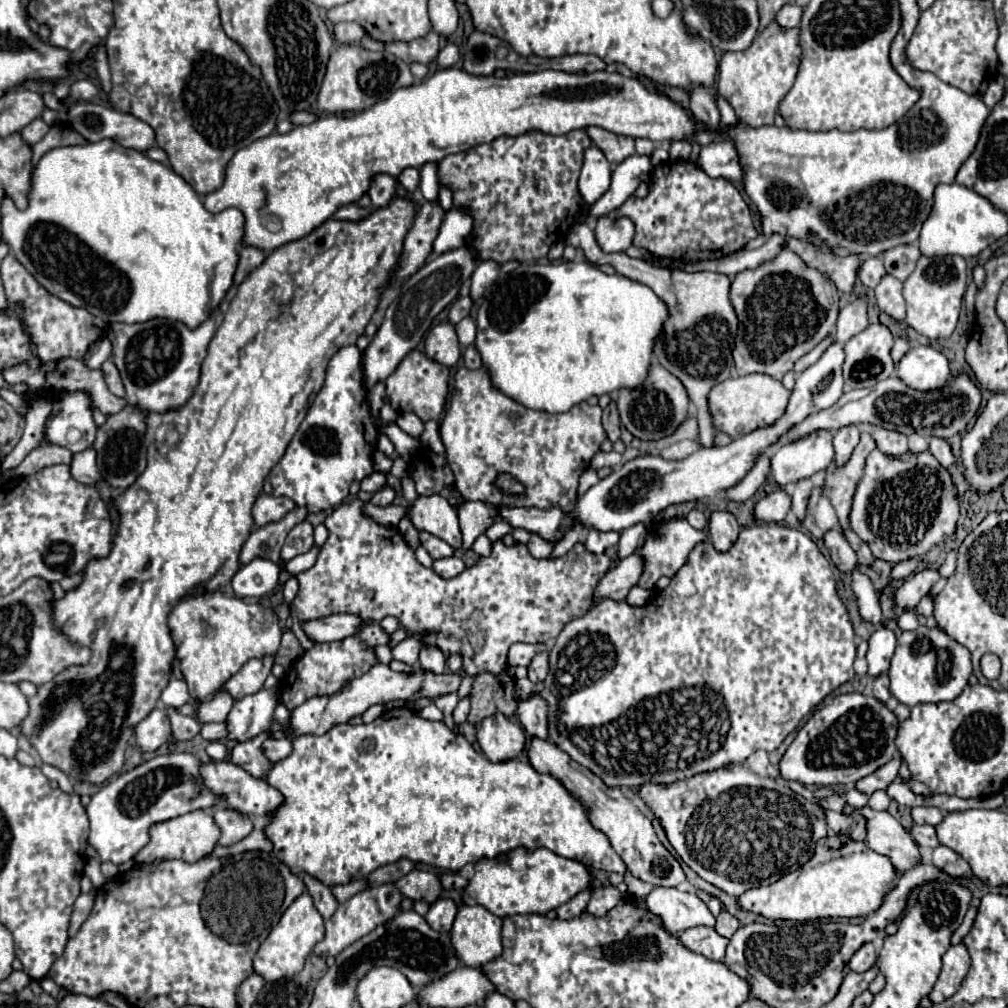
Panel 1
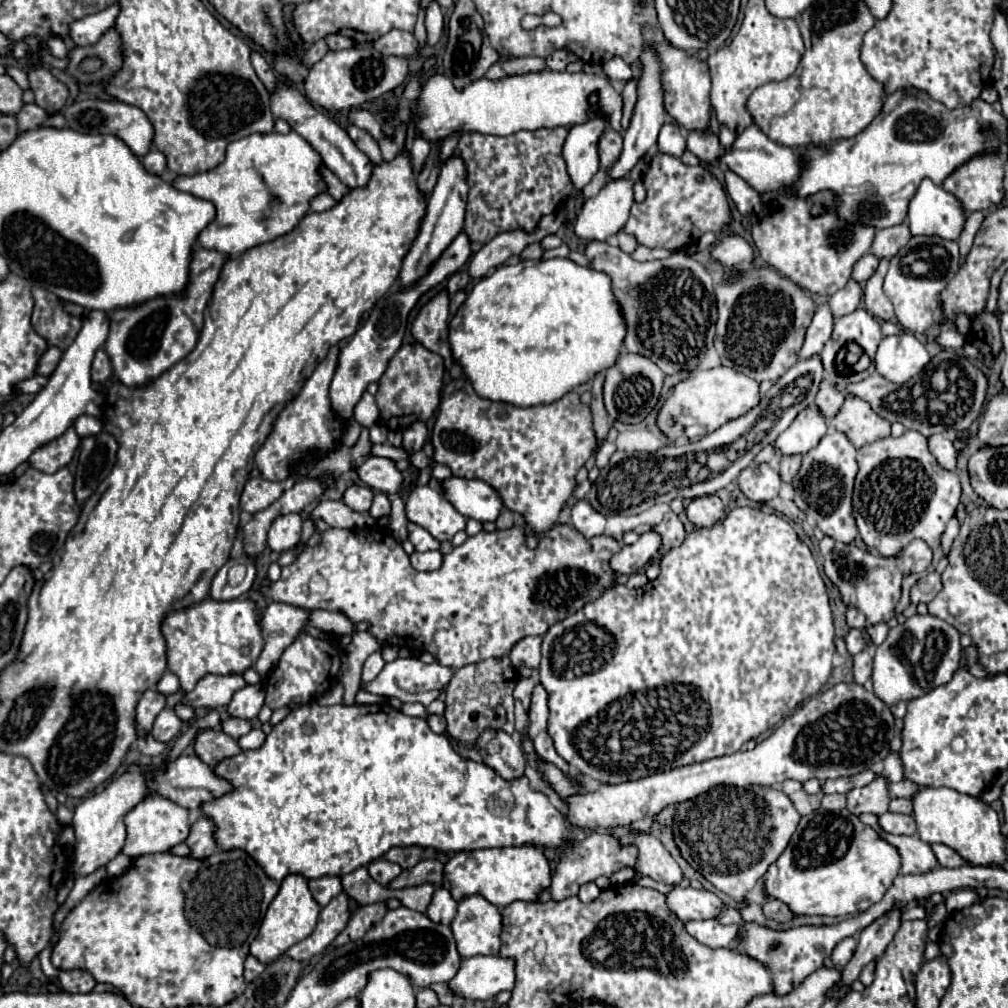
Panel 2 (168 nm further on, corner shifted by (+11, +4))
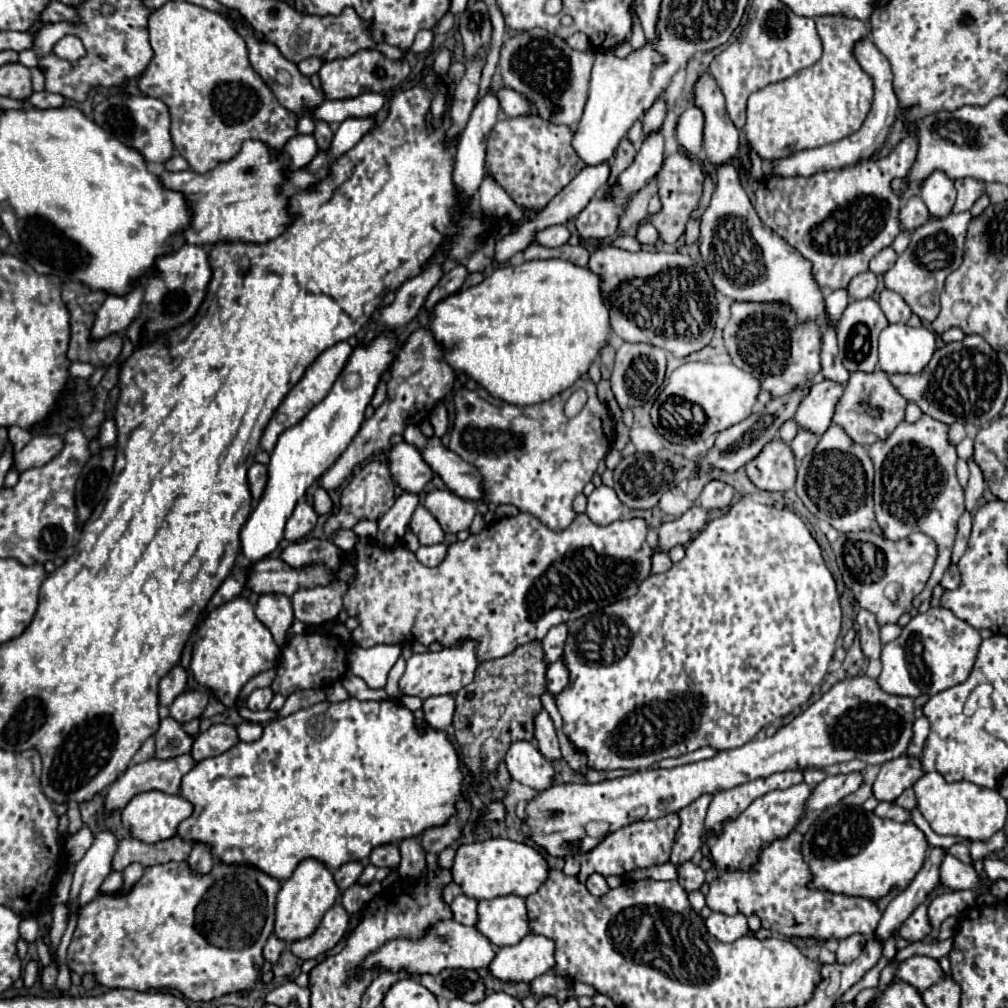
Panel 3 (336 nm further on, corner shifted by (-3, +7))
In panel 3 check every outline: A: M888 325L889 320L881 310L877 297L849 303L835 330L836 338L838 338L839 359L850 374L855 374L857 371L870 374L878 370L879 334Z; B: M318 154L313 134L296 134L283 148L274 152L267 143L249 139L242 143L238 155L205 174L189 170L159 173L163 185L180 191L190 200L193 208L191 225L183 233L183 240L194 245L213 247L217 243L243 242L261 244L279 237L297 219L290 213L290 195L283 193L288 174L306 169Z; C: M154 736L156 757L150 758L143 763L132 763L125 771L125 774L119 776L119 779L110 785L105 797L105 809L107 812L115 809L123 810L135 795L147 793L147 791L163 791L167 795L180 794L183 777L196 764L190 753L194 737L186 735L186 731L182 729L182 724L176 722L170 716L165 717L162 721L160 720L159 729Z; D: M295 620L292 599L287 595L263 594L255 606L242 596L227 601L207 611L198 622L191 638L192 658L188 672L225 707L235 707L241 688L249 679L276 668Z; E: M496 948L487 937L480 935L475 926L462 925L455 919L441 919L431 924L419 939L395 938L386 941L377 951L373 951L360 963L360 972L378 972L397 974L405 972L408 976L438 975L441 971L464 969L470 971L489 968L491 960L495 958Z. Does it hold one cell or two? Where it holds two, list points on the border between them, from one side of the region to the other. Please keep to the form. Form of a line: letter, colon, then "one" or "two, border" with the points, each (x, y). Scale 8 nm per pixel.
A: one
B: one
C: two, border (189, 752), (184, 752), (170, 758), (155, 757)
D: two, border (255, 606), (254, 613), (256, 618), (270, 632), (274, 642), (280, 648)
E: one

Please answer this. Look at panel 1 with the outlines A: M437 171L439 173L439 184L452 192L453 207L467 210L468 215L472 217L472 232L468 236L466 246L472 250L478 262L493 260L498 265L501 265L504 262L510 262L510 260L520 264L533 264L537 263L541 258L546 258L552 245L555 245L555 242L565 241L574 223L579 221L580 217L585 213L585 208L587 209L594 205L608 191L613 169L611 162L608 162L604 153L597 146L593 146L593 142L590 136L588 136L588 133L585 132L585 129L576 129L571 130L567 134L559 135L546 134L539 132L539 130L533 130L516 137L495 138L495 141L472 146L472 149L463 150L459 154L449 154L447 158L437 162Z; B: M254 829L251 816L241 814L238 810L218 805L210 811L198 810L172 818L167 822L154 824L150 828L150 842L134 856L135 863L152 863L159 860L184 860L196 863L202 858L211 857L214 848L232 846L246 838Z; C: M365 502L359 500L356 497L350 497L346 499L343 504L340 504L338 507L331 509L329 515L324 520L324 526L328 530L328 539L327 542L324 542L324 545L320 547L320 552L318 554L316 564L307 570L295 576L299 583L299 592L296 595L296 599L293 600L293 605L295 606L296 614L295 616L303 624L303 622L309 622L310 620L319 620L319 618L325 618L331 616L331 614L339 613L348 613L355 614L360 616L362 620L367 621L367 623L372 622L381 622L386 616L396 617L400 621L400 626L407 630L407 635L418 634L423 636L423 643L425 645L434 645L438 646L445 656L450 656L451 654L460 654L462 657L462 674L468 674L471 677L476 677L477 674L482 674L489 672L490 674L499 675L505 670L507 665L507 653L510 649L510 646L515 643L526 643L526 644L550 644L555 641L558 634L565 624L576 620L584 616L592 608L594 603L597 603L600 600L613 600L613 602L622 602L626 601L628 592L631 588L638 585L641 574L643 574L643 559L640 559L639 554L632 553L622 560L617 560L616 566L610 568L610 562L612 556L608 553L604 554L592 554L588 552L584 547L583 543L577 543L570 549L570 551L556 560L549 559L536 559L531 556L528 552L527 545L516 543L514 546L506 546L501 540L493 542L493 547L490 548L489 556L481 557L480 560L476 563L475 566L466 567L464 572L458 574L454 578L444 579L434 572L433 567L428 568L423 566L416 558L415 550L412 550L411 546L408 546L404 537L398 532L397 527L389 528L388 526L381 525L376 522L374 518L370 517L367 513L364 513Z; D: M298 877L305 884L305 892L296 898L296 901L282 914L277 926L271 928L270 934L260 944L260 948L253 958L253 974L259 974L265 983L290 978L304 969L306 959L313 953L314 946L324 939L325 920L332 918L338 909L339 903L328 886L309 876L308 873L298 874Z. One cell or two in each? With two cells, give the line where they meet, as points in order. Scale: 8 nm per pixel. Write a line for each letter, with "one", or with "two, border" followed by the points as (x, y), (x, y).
A: two, border (592, 145), (583, 153), (583, 163), (576, 184), (585, 207)
B: two, border (211, 811), (212, 819), (220, 830), (218, 844)
C: two, border (611, 568), (597, 582), (593, 589), (592, 599), (595, 602)
D: two, border (306, 890), (315, 909), (324, 921)

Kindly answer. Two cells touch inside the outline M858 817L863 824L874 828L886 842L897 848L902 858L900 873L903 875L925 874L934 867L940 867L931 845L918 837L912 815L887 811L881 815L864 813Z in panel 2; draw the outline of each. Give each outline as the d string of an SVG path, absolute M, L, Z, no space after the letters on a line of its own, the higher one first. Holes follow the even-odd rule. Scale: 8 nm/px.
M884 812L878 815L879 827L894 835L916 835L917 826L912 815L909 814L898 814L894 812Z
M873 813L860 814L859 820L863 824L869 825L876 832L885 838L886 842L893 844L902 858L900 873L908 874L925 874L926 871L933 870L934 867L940 867L937 856L933 853L931 845L920 840L918 835L894 835L884 832L878 823L878 815Z

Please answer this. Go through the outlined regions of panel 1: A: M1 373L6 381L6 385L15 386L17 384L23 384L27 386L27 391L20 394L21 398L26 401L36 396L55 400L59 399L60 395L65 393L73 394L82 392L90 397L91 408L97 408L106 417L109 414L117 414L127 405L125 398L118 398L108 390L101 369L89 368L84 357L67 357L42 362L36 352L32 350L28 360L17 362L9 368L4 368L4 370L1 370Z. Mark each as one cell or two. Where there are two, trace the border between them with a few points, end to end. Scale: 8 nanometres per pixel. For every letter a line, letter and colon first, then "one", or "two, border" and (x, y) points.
A: one

